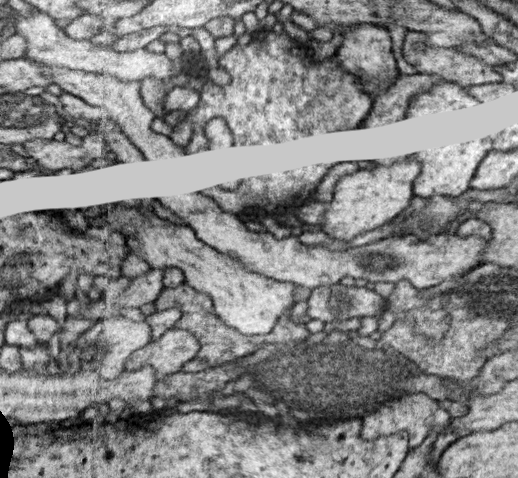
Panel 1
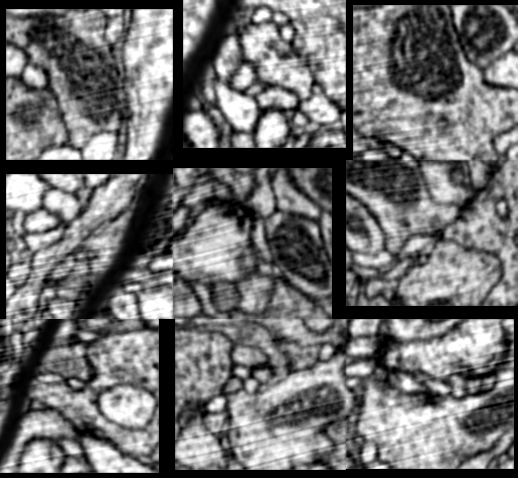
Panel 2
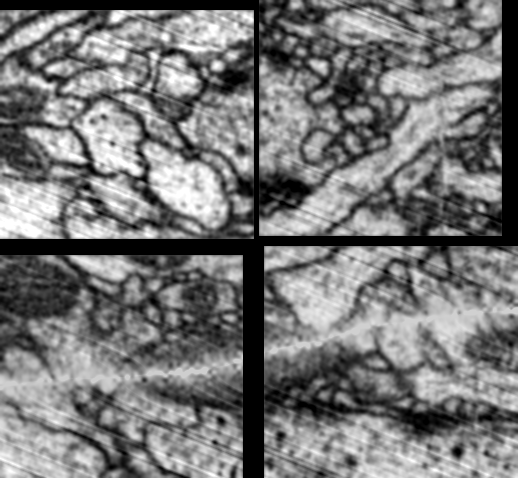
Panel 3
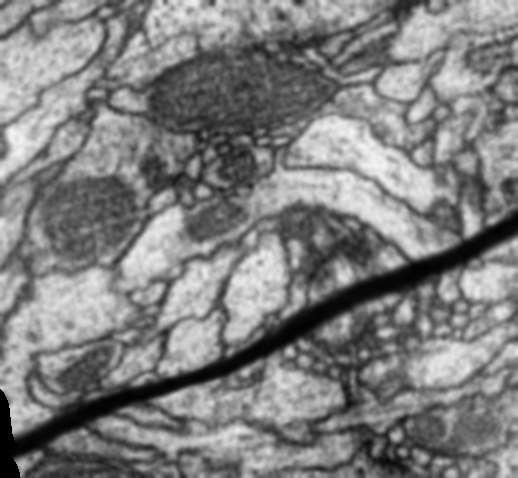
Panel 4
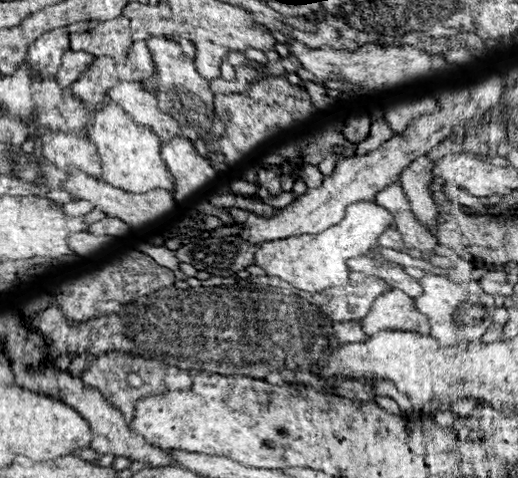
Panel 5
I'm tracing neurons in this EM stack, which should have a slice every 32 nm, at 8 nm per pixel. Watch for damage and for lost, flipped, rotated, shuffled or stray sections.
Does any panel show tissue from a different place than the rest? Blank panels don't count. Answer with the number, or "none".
2

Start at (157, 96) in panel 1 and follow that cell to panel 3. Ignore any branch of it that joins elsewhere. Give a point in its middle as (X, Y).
(398, 105)

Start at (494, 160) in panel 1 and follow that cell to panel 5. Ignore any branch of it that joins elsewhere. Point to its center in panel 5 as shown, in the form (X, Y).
(69, 153)

